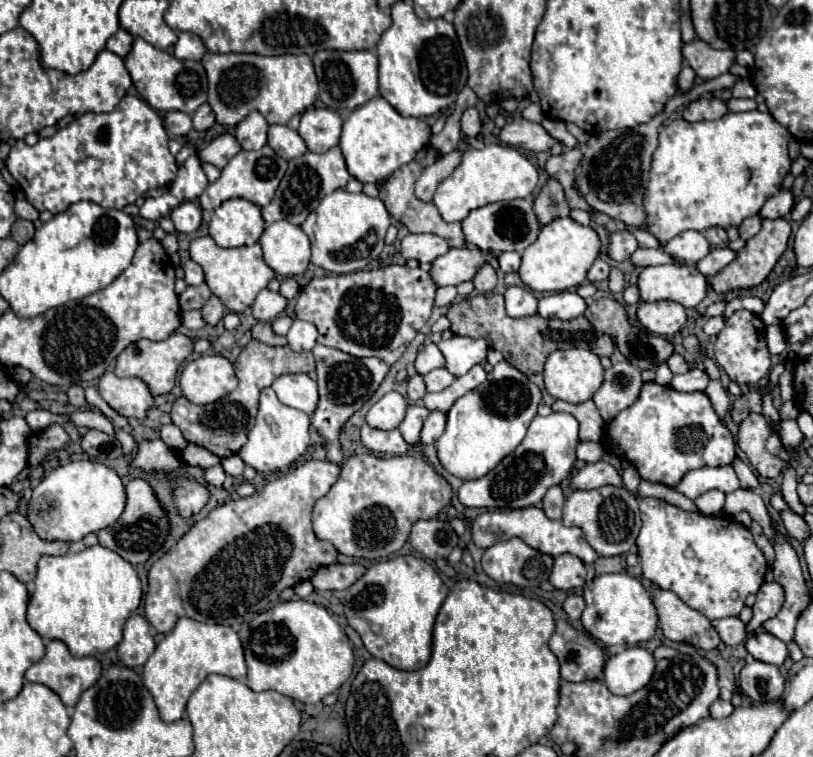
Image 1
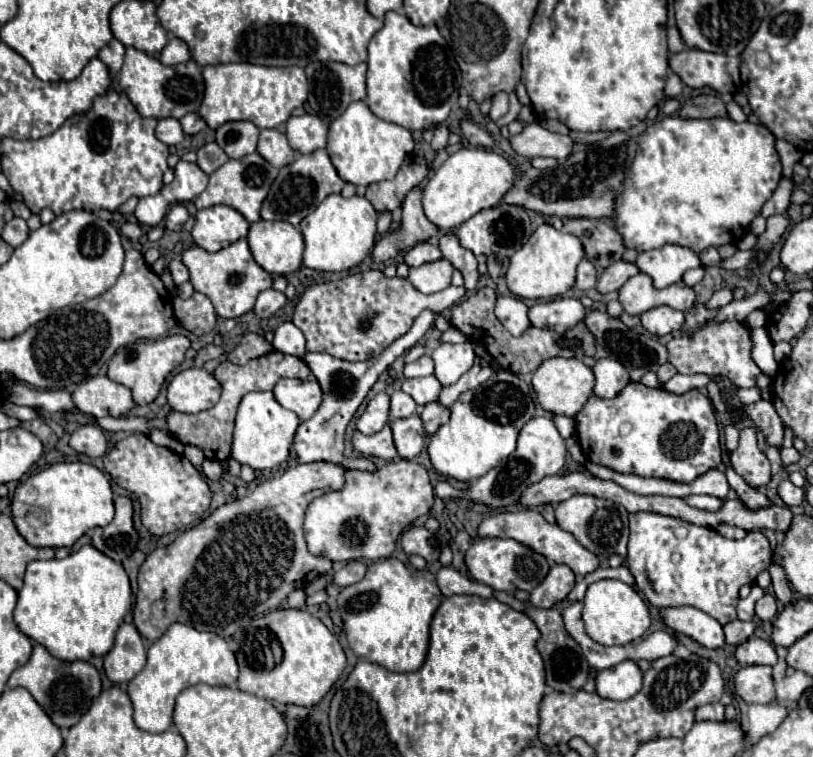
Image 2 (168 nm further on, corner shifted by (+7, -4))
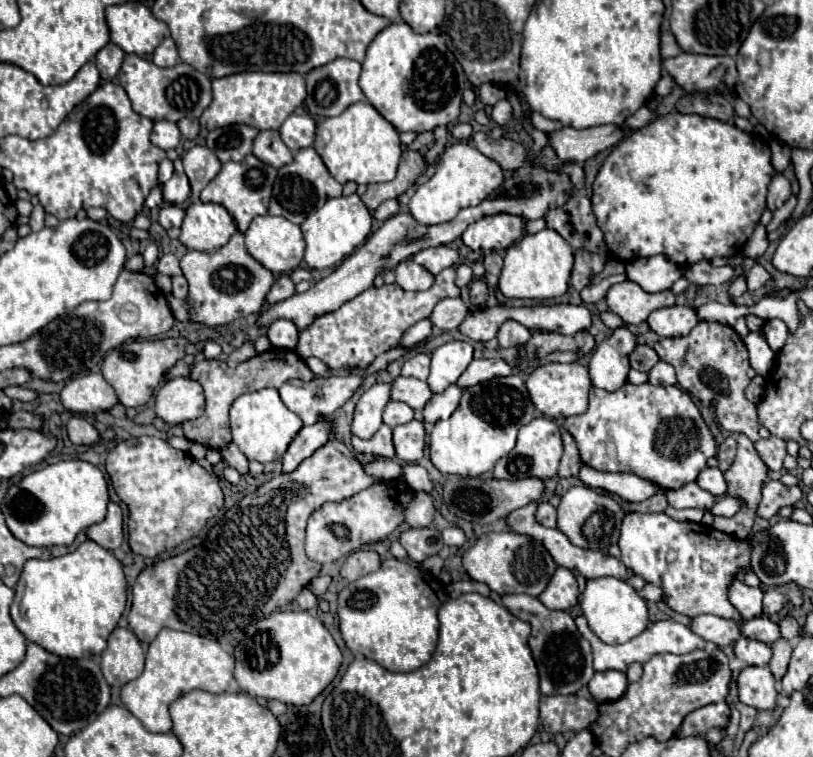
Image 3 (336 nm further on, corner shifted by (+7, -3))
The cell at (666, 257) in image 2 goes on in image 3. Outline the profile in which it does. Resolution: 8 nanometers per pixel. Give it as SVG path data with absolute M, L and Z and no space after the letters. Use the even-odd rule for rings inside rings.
M666 256L636 258L626 264L628 280L636 282L644 292L668 290L678 278L682 278L684 268L670 262Z

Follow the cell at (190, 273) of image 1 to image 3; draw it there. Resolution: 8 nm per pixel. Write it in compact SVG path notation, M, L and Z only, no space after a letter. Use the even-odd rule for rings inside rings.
M162 254L156 266L158 266L158 272L166 274L166 276L178 276L178 274L182 274L180 262L178 262L178 258L174 254Z

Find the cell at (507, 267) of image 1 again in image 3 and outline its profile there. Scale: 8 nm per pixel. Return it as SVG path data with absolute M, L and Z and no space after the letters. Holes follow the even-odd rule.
M498 252L484 254L484 268L486 268L486 272L498 276L500 270L502 270L502 256Z

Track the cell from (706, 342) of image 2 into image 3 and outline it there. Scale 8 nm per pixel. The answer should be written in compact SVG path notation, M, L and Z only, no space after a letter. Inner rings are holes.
M698 322L694 326L694 330L684 338L662 338L658 340L654 346L652 346L658 354L660 360L668 362L674 366L676 370L676 380L678 380L678 386L682 390L686 390L688 394L692 394L694 398L698 398L702 402L702 406L710 406L710 402L716 402L716 418L720 422L720 426L732 434L744 434L752 440L756 452L760 454L760 458L764 460L764 464L772 470L772 472L780 472L782 470L782 460L786 456L786 444L782 438L776 438L776 436L770 436L768 440L762 440L758 436L758 416L756 416L756 404L752 404L746 396L744 396L744 390L750 382L750 378L746 376L750 364L748 364L748 352L746 352L746 346L742 342L742 338L734 332L734 328L730 326L724 326L724 324L718 324L718 322Z

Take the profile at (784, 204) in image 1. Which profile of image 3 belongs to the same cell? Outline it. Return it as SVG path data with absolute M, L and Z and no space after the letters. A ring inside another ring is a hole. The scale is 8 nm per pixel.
M776 174L768 186L768 210L778 210L792 196L790 182L784 174Z

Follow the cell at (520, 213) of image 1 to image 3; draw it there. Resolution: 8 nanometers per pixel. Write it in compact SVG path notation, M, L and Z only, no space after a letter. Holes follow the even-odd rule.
M514 214L484 216L470 224L462 234L462 240L472 250L506 250L524 234L524 220Z

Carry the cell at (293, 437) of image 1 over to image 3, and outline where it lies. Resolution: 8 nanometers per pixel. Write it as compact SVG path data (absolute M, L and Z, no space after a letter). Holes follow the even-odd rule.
M262 388L258 392L250 392L234 400L230 408L230 426L232 426L232 442L238 444L242 454L248 460L258 460L266 464L282 458L288 444L302 428L302 420L284 406L276 388Z

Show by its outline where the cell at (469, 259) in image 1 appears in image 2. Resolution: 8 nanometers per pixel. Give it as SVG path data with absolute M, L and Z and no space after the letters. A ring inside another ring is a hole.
M438 259L432 263L424 263L420 267L410 269L410 283L424 295L432 295L436 291L446 289L452 283L454 267L448 259Z

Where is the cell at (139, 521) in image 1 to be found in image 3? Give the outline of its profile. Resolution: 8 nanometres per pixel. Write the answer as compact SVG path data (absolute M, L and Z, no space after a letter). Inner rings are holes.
M110 502L108 504L108 514L102 522L92 524L86 530L86 536L90 540L94 540L96 544L100 544L106 550L114 550L122 544L124 540L124 532L122 532L122 510L118 504Z

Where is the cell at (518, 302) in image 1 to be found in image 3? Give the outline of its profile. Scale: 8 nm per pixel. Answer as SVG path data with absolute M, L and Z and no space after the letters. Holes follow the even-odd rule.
M508 320L500 326L498 330L498 342L500 342L500 348L510 348L510 346L522 346L530 340L532 332L522 326L520 322L514 322L514 320Z

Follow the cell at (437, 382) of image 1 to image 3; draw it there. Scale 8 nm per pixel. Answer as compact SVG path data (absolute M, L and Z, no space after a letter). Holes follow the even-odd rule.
M398 376L390 386L390 398L396 402L408 404L412 410L418 410L426 406L426 402L432 398L432 392L428 384L418 378Z

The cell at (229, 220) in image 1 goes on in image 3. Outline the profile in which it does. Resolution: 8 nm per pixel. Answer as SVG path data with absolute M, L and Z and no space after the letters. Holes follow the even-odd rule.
M196 202L186 208L178 240L188 250L216 252L234 232L236 224L224 206Z

